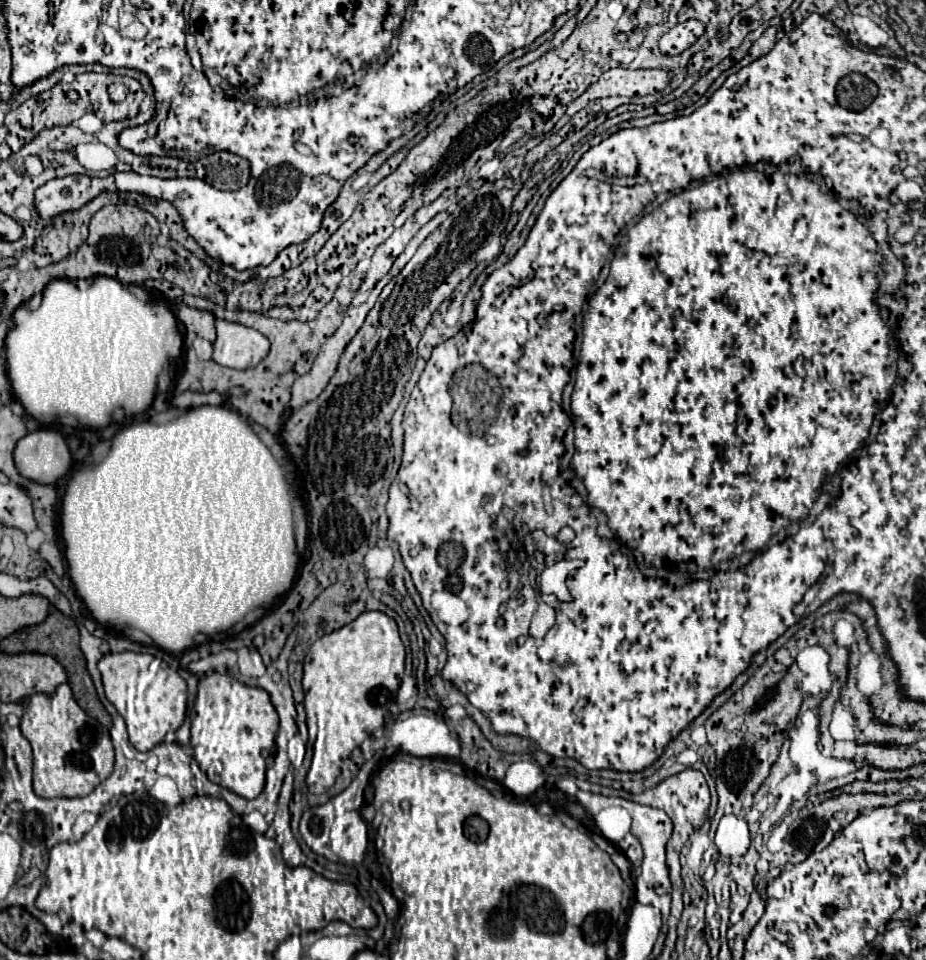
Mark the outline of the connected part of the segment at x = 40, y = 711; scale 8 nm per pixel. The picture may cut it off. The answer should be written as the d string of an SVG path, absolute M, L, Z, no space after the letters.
M61 684L53 694L33 694L21 718L21 732L33 748L33 790L41 798L87 796L113 772L109 730L79 708L69 684Z

